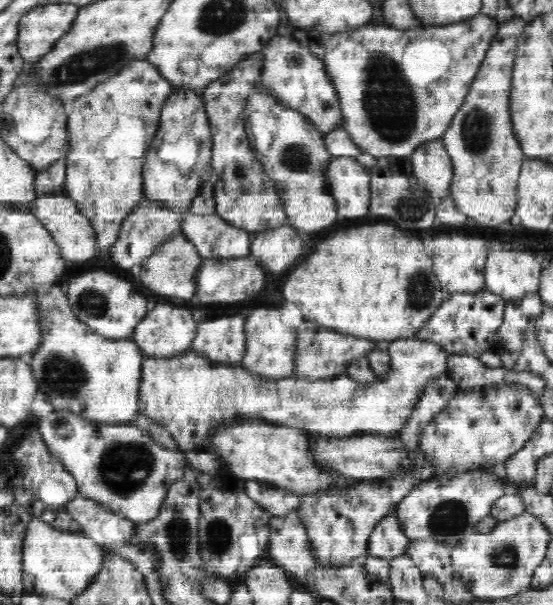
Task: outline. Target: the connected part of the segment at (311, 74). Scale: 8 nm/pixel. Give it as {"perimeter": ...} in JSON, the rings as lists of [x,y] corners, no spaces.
{"perimeter":[[[280,35],[272,38],[271,42],[261,52],[264,56],[263,69],[259,76],[258,84],[269,86],[275,90],[276,97],[282,103],[306,113],[324,135],[340,128],[342,111],[337,97],[335,82],[326,74],[322,60],[316,58],[311,49],[304,48],[292,36]]]}

